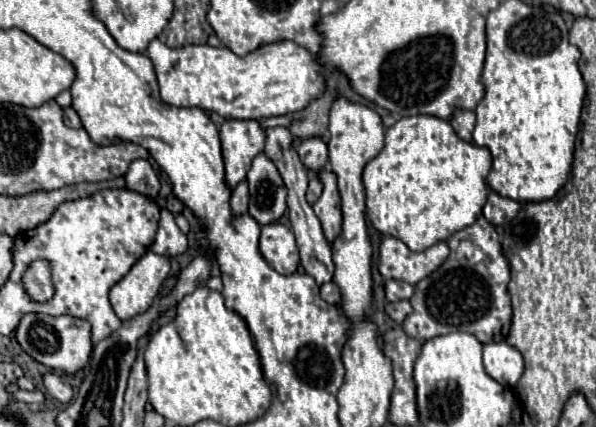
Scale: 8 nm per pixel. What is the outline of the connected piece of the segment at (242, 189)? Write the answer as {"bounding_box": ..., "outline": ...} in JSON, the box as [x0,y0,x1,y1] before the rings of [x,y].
{"bounding_box":[231,181,249,213],"outline":[[[241,181],[235,189],[233,189],[233,197],[231,197],[231,209],[233,213],[245,213],[247,211],[247,203],[249,203],[249,185],[247,181]]]}

